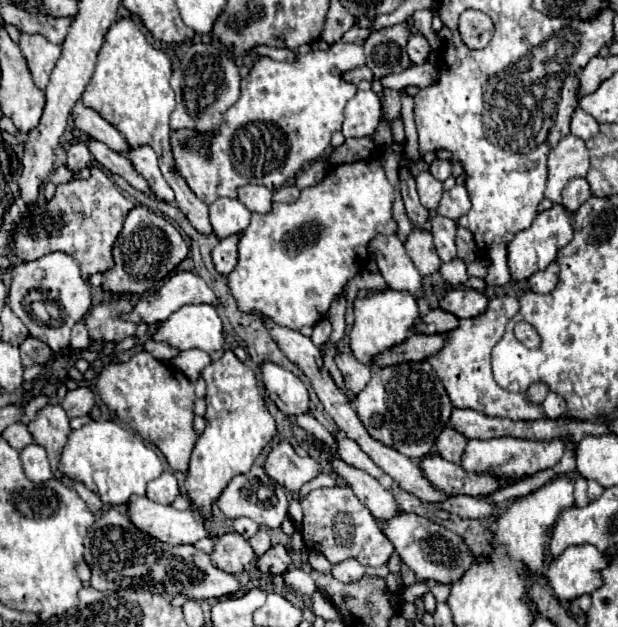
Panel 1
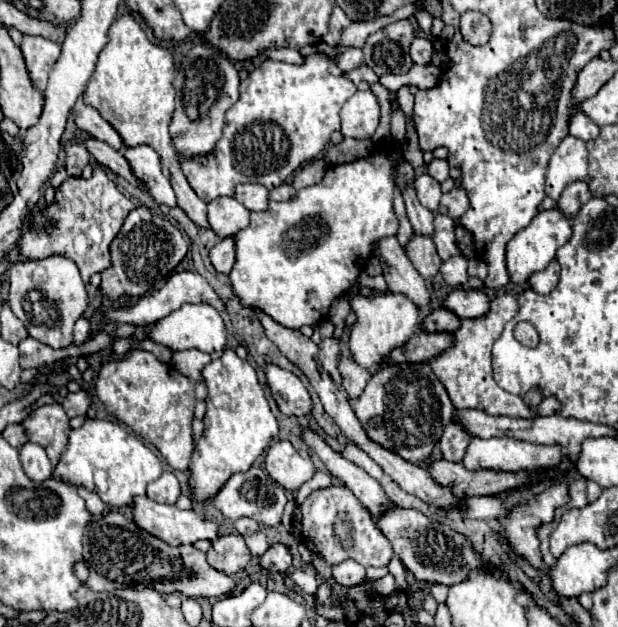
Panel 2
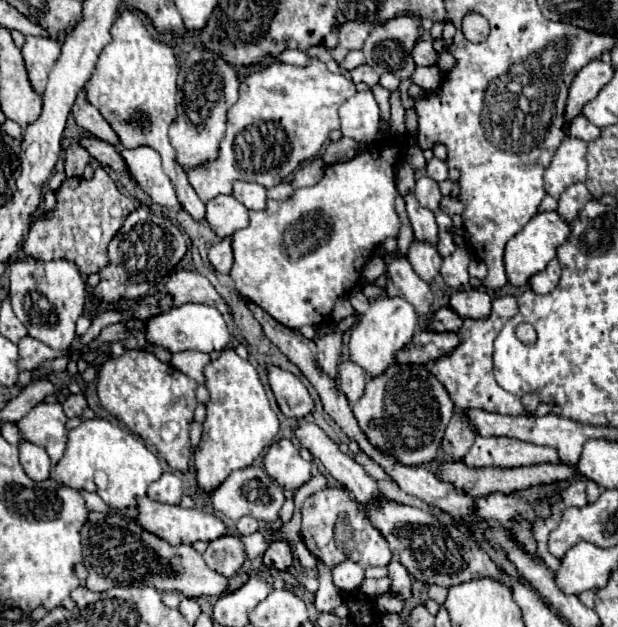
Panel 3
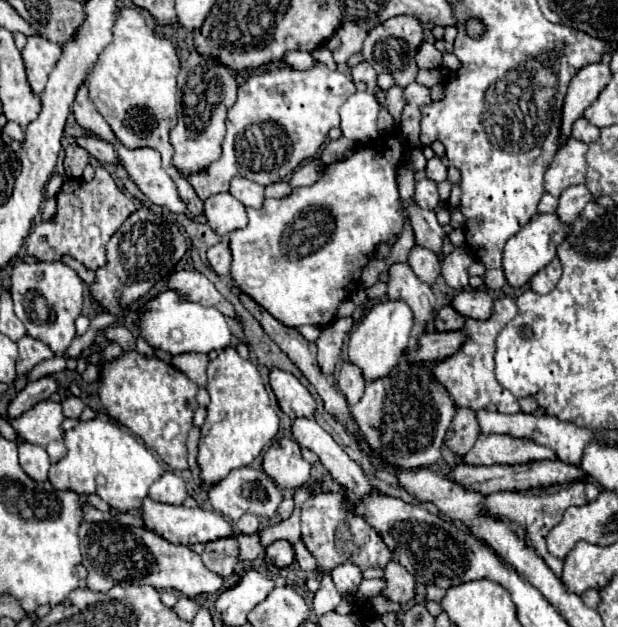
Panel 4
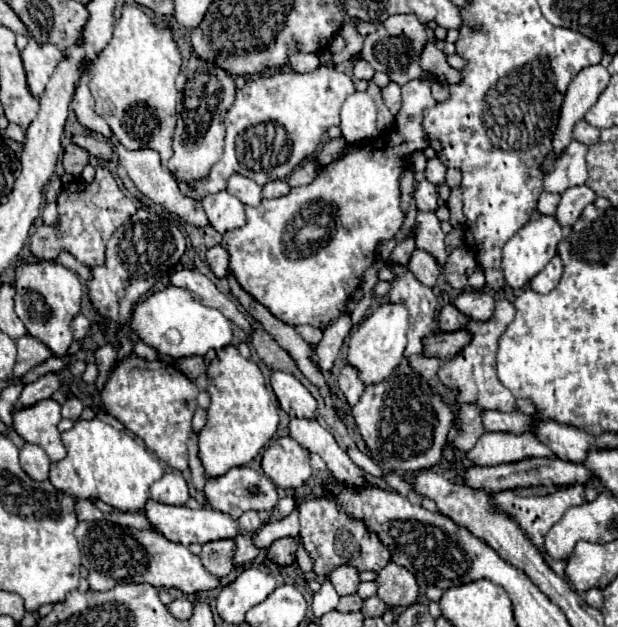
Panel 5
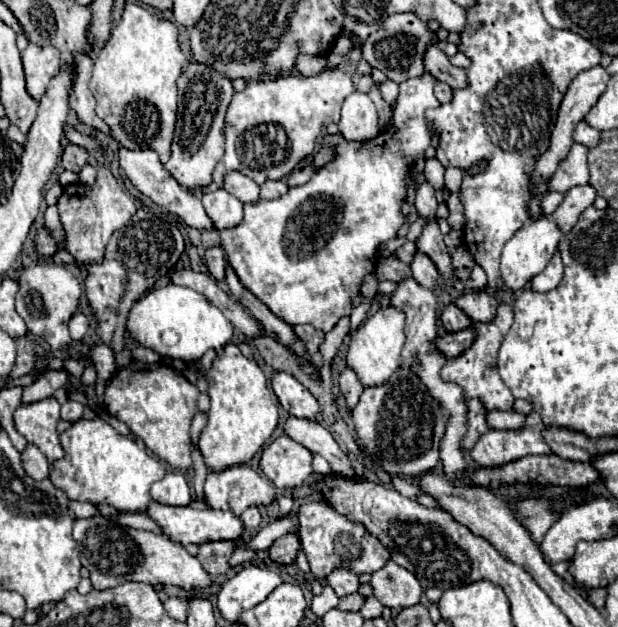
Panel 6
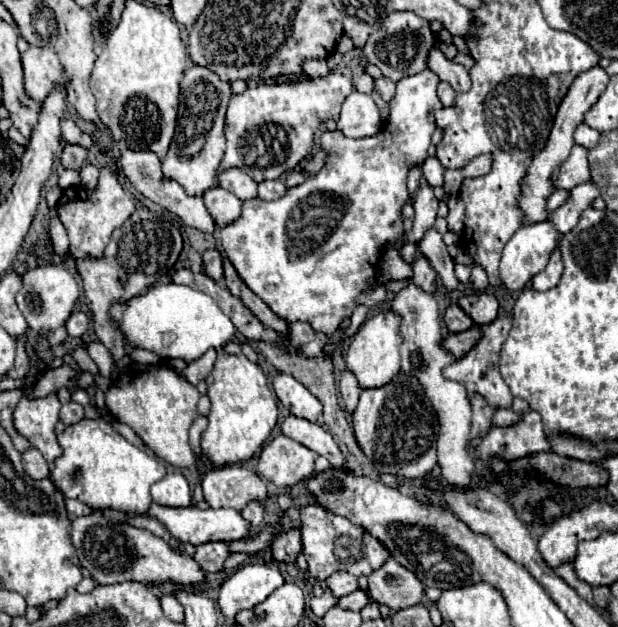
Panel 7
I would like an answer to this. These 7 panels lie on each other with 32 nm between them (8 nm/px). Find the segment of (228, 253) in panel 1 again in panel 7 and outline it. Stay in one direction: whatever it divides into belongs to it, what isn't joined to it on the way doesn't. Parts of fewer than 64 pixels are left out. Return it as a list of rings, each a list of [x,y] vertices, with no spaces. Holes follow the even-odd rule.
[[[212,248],[212,250],[206,250],[202,254],[202,266],[204,266],[204,274],[210,276],[212,280],[220,282],[224,278],[224,270],[222,270],[222,254],[220,250]]]

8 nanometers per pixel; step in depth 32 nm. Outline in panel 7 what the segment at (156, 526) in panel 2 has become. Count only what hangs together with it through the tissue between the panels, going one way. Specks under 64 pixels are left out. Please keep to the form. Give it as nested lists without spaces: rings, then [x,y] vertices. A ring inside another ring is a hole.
[[[152,504],[148,514],[158,518],[172,532],[172,536],[176,536],[182,544],[190,542],[190,544],[198,546],[204,542],[230,542],[230,540],[244,540],[250,536],[250,524],[234,508],[200,510],[200,508],[168,508],[168,506]]]

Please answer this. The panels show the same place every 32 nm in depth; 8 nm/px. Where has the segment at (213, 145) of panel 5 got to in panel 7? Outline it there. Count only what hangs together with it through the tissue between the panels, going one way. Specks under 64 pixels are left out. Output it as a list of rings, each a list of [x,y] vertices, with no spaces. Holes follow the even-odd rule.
[[[192,66],[184,72],[180,82],[180,108],[176,134],[172,138],[166,160],[162,162],[164,176],[176,180],[188,196],[202,196],[208,188],[216,186],[216,170],[222,162],[224,140],[224,116],[230,100],[230,84],[222,82],[208,68]]]

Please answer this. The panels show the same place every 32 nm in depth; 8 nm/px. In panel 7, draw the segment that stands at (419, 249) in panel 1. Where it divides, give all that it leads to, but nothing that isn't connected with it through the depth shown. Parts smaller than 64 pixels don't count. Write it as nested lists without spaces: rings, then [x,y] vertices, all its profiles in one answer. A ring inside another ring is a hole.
[[[420,256],[420,258],[412,264],[412,268],[414,268],[414,284],[416,284],[418,288],[422,288],[424,292],[434,294],[434,290],[436,290],[436,272],[434,272],[434,268],[430,266],[430,262],[428,262],[424,256]]]

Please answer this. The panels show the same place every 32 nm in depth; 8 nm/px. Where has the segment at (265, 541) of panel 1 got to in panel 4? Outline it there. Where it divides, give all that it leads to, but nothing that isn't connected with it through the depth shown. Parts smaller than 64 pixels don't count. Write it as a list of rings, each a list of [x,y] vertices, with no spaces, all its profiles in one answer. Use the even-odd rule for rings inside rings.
[[[240,534],[236,536],[238,544],[240,544],[240,562],[246,562],[246,560],[254,560],[262,550],[264,546],[260,544],[260,538],[258,534]]]

